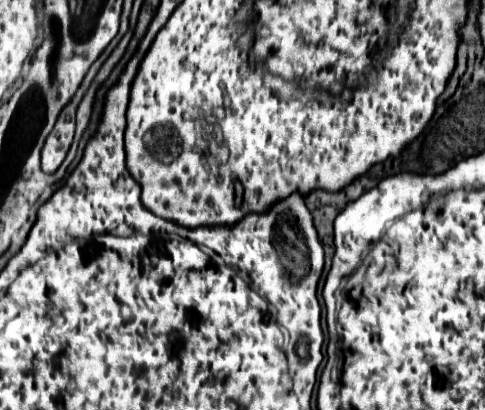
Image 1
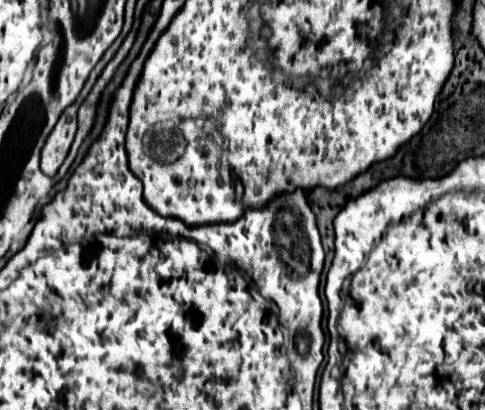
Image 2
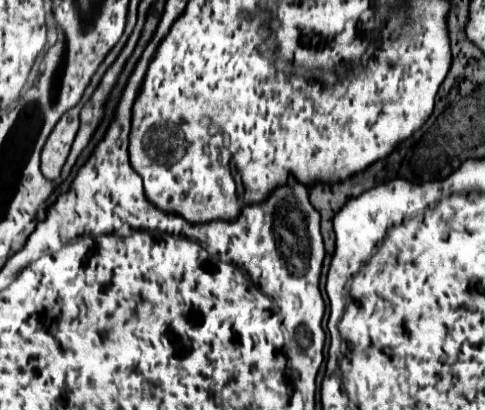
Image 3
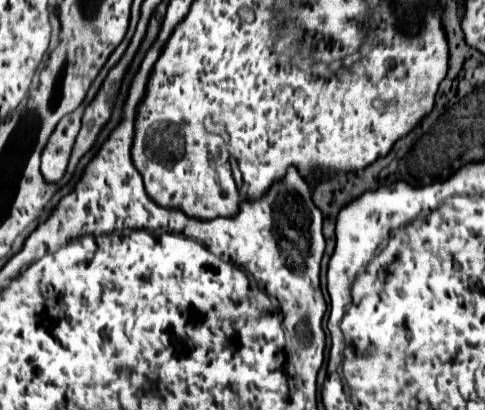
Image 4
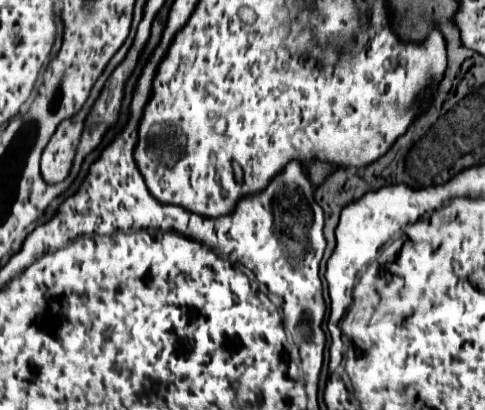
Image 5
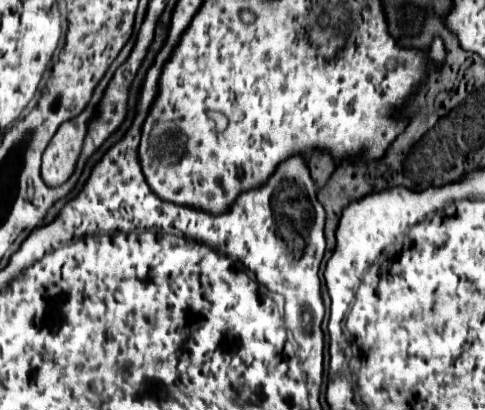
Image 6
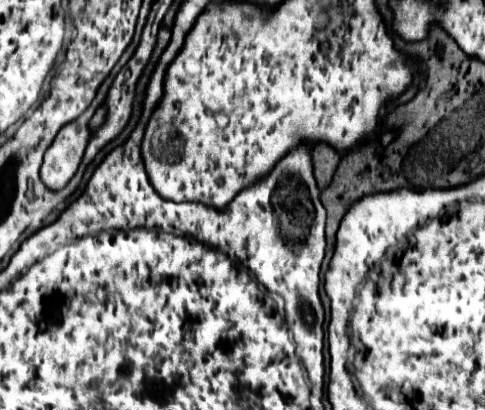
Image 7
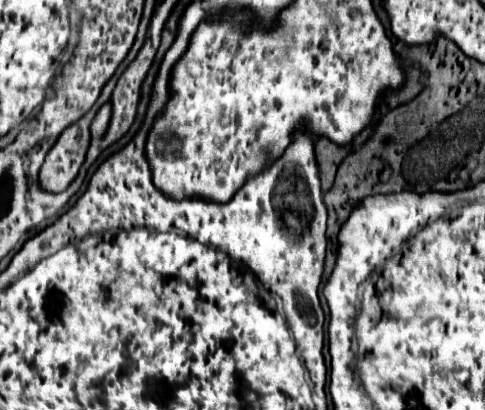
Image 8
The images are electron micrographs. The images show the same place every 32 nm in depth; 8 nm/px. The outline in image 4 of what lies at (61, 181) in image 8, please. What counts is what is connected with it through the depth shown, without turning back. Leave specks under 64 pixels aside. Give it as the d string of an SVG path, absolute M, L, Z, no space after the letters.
M84 102L80 108L76 108L74 112L70 112L68 116L64 116L58 126L54 128L44 152L42 152L42 176L48 182L58 182L64 176L76 134L80 130L80 118L84 112L84 106L88 102Z

